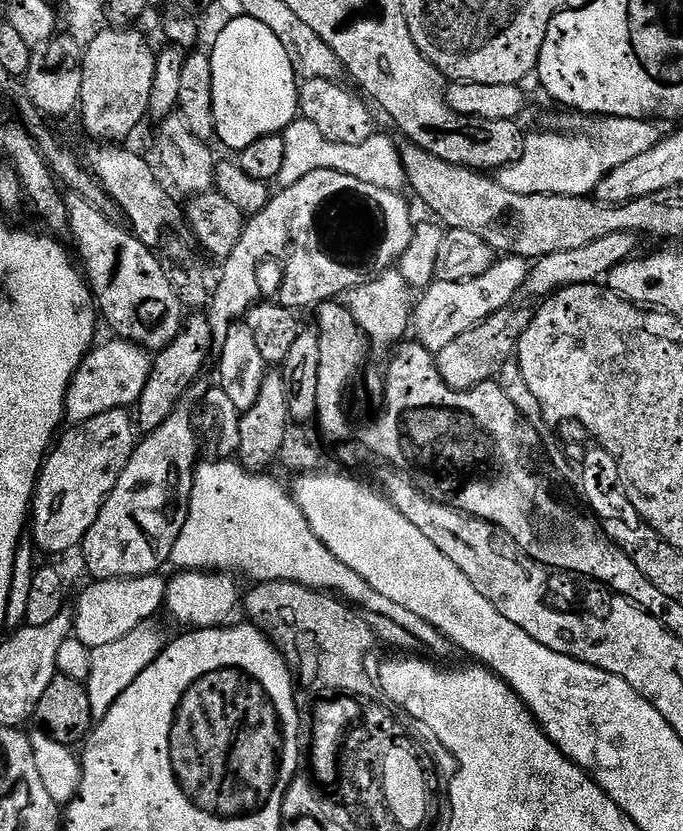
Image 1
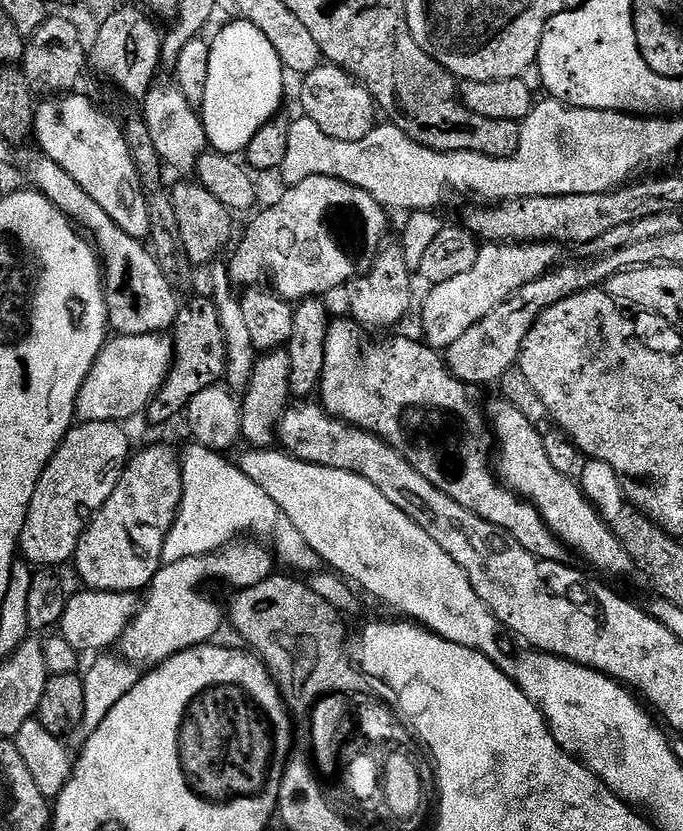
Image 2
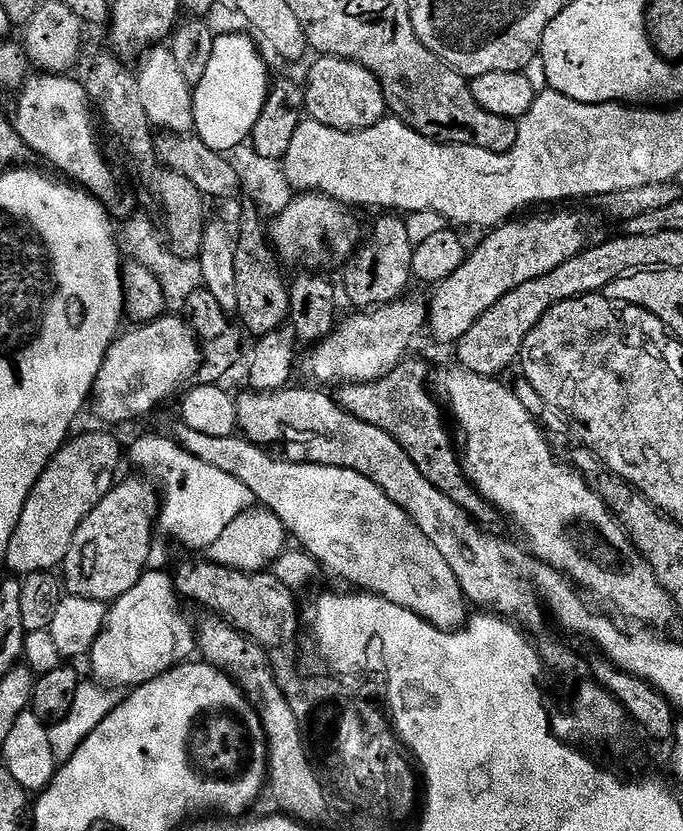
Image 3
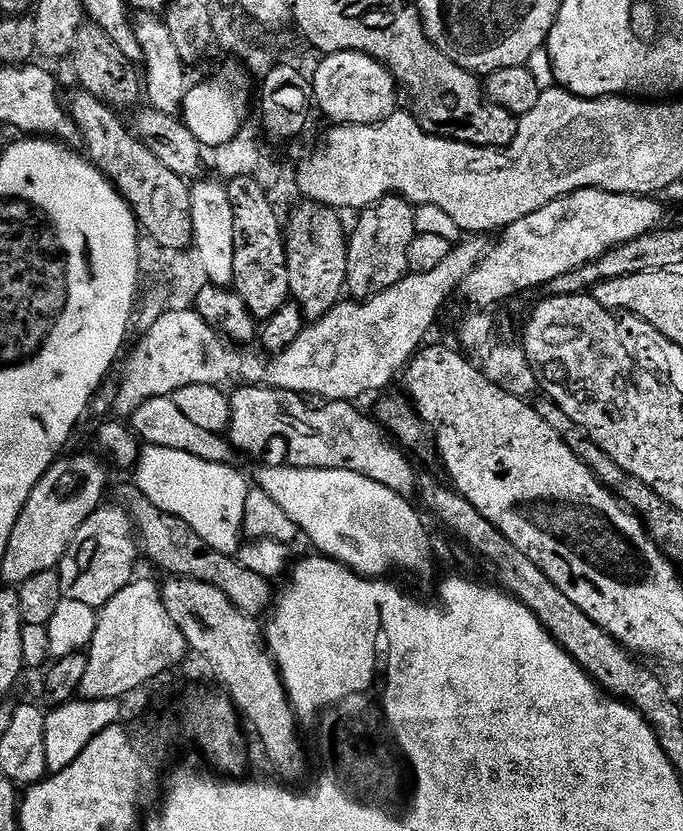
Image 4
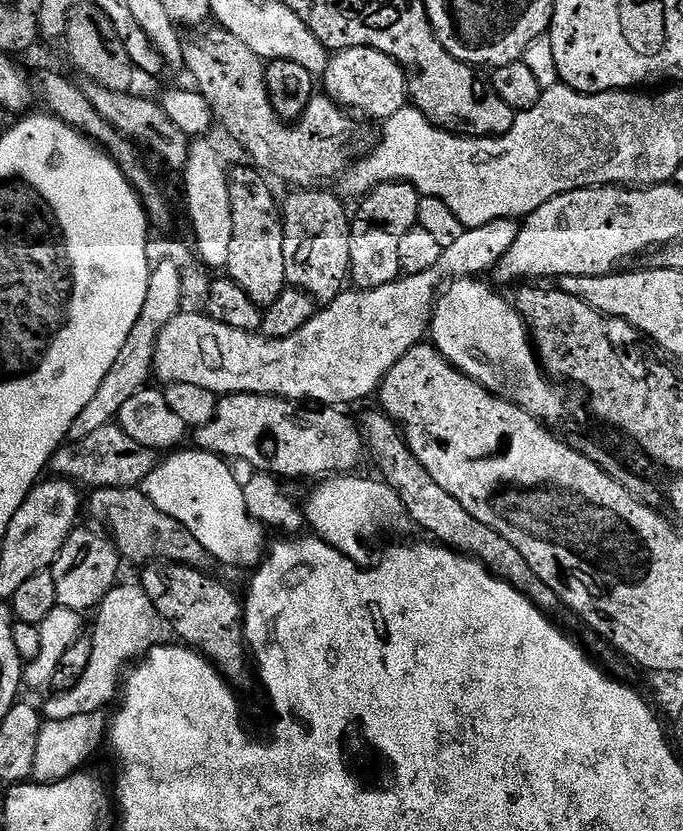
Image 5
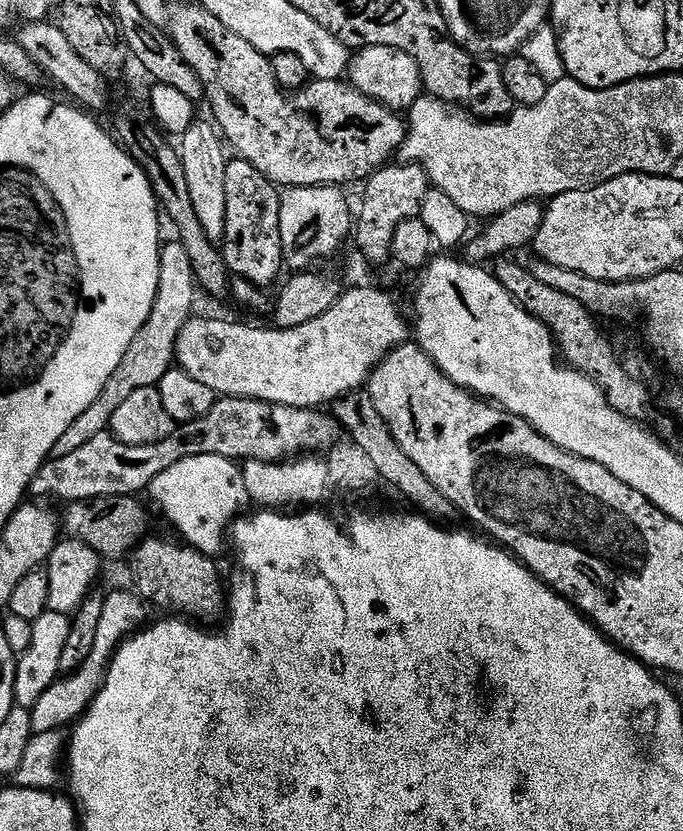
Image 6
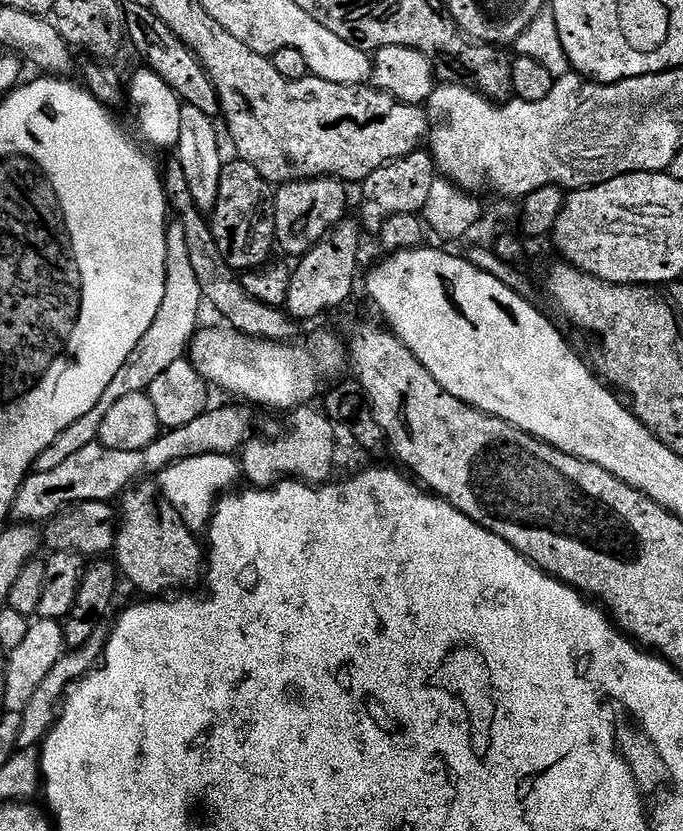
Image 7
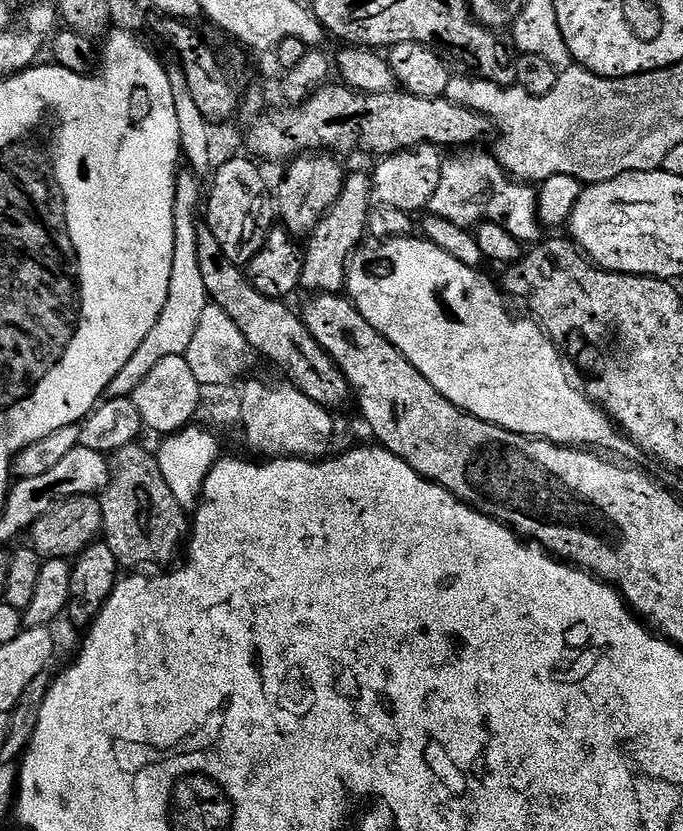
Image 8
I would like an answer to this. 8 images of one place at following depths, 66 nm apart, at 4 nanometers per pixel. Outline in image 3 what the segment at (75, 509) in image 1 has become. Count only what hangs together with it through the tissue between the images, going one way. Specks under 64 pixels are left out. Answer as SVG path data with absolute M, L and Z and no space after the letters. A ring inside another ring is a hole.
M84 432L75 436L60 447L34 490L30 490L26 506L22 506L22 518L18 518L18 526L10 538L6 561L6 567L12 571L9 573L17 577L59 569L74 542L74 534L78 534L78 526L86 522L98 502L117 483L120 456L122 460L119 442L108 432Z

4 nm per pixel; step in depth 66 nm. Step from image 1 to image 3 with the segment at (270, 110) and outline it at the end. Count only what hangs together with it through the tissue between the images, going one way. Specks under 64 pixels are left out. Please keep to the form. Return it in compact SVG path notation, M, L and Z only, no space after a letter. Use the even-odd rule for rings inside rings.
M216 36L210 66L206 66L206 74L202 74L192 94L196 113L208 112L206 142L210 150L221 154L231 152L251 137L268 98L268 68L256 49L257 41L248 36Z

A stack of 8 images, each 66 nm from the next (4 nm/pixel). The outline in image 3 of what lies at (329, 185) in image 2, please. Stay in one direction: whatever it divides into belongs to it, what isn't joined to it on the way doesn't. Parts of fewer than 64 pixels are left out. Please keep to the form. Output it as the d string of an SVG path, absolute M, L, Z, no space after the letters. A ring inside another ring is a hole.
M305 192L292 199L279 217L271 221L270 244L276 249L281 261L296 264L308 260L320 248L320 240L328 243L328 248L338 259L347 261L362 243L357 213L347 204L340 204L334 198L322 196L318 192Z

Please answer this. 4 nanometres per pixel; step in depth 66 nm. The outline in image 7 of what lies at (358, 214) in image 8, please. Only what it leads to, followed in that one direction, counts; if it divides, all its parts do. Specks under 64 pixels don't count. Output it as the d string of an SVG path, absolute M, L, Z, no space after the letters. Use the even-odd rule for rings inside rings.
M352 218L331 228L304 256L295 261L289 278L289 294L286 297L286 312L292 320L316 320L331 308L340 308L352 296L356 288L356 267L360 264L360 232L362 228Z

